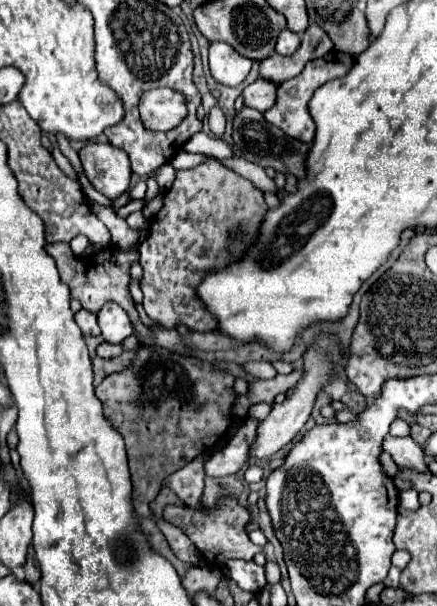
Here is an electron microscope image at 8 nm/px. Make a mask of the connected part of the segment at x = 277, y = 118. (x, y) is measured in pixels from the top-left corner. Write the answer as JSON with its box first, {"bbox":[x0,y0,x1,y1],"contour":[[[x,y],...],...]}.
{"bbox":[266,51,354,143],"contour":[[[330,51],[326,53],[324,57],[320,59],[314,59],[310,63],[306,63],[306,67],[302,69],[302,73],[298,77],[292,77],[284,83],[280,83],[278,87],[278,99],[274,103],[274,107],[270,107],[266,111],[266,121],[276,125],[278,129],[282,129],[286,135],[302,141],[302,143],[312,143],[314,139],[314,133],[316,133],[316,125],[314,121],[310,119],[310,113],[308,113],[308,101],[312,99],[314,91],[324,85],[326,81],[330,79],[336,79],[336,77],[344,77],[346,71],[350,71],[354,59],[346,53],[338,53],[338,51]]]}

